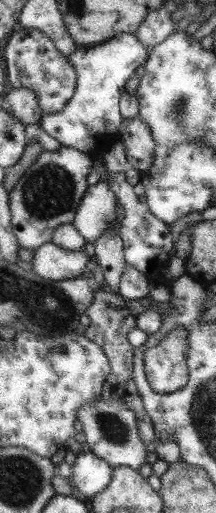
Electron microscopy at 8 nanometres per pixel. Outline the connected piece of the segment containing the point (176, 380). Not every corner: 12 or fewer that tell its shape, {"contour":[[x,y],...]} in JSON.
{"contour":[[176,328],[144,353],[155,393],[187,385],[187,335]]}

